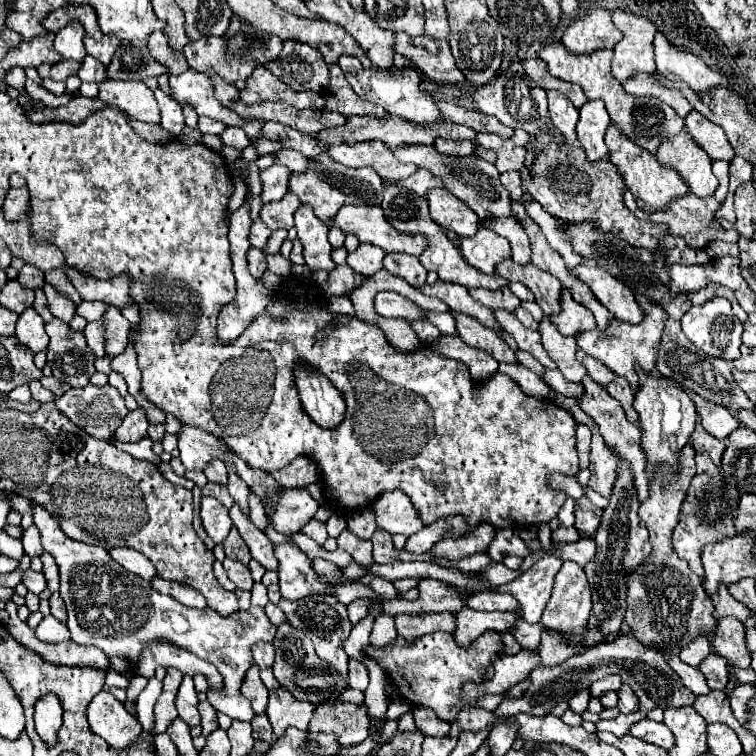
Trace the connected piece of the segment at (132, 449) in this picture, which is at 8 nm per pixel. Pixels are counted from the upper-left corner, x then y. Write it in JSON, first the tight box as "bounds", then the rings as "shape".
{"bounds":[113,437,161,465],"shape":[[[145,437],[145,439],[141,439],[141,441],[137,441],[137,443],[113,443],[117,449],[121,449],[121,451],[127,451],[129,455],[135,455],[137,459],[145,459],[145,461],[151,461],[153,465],[159,465],[161,463],[161,459],[159,459],[159,455],[155,455],[153,451],[151,451],[151,445],[153,445],[153,441],[149,439],[149,437]]]}

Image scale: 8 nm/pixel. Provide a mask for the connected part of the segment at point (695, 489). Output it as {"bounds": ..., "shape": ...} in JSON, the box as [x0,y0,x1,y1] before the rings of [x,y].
{"bounds":[673,473,741,577],"shape":[[[701,473],[701,475],[693,477],[693,481],[687,489],[687,497],[681,507],[679,523],[673,531],[673,549],[681,559],[685,559],[689,563],[689,569],[695,575],[703,577],[701,549],[705,545],[723,541],[727,537],[735,537],[737,529],[735,529],[733,521],[735,521],[735,513],[739,511],[739,497],[741,497],[741,493],[737,489],[731,489],[731,485],[727,485],[727,481],[723,481],[721,473],[719,475]]]}

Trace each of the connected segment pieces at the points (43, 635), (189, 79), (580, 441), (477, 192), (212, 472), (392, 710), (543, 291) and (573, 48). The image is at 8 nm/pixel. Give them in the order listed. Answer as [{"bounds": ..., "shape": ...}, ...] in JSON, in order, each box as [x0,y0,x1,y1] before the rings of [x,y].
[{"bounds":[35,615,71,643],"shape":[[[53,615],[43,617],[43,621],[35,629],[35,635],[39,641],[45,641],[45,643],[63,643],[63,641],[71,639],[67,625],[61,623],[59,619],[55,619]]]},{"bounds":[169,69,261,139],"shape":[[[193,69],[181,75],[169,75],[169,89],[169,95],[177,103],[191,105],[197,111],[197,115],[207,115],[215,121],[221,121],[227,127],[239,127],[247,133],[249,139],[255,139],[259,135],[261,121],[245,121],[237,113],[223,107],[213,97],[213,81],[207,75],[197,73]]]},{"bounds":[577,425,591,469],"shape":[[[577,425],[577,453],[581,469],[589,465],[589,443],[591,443],[591,429],[587,425]]]},{"bounds":[395,145,511,219],"shape":[[[405,145],[395,151],[395,157],[403,163],[413,163],[417,167],[423,167],[431,175],[439,177],[443,181],[443,187],[449,193],[453,193],[457,199],[467,203],[479,219],[485,219],[487,215],[493,215],[493,217],[511,215],[511,209],[509,209],[511,199],[509,199],[507,191],[503,189],[503,185],[499,183],[499,171],[489,161],[475,159],[471,155],[469,157],[447,157],[447,155],[441,155],[435,149],[435,145]]]},{"bounds":[203,461,227,485],"shape":[[[211,461],[211,465],[207,465],[207,469],[203,469],[203,473],[213,483],[223,483],[223,485],[227,483],[227,469],[225,469],[223,461]]]},{"bounds":[385,699,411,721],"shape":[[[395,699],[391,705],[389,705],[389,709],[387,709],[387,713],[385,713],[385,721],[391,721],[391,719],[399,719],[403,713],[407,713],[411,709],[411,703],[407,703],[405,699]]]},{"bounds":[495,259,561,315],"shape":[[[511,259],[501,261],[495,267],[495,273],[505,277],[507,281],[519,281],[519,283],[527,285],[535,293],[535,301],[539,303],[539,307],[543,309],[545,315],[559,311],[561,285],[559,285],[557,277],[551,277],[551,273],[535,269],[531,263],[515,265],[515,261],[511,261]]]},{"bounds":[563,9,621,53],"shape":[[[603,9],[589,11],[577,17],[563,35],[563,45],[569,53],[595,53],[599,49],[613,49],[621,39],[619,29],[615,29],[611,15]]]}]

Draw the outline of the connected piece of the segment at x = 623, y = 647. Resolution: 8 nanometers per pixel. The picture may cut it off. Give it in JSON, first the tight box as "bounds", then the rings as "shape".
{"bounds":[493,635,695,739],"shape":[[[619,635],[615,641],[607,641],[607,643],[599,643],[595,647],[589,647],[585,653],[573,655],[557,667],[533,669],[531,671],[531,687],[527,689],[527,693],[515,701],[505,699],[493,713],[497,717],[507,717],[507,715],[519,713],[519,711],[529,713],[529,715],[545,715],[549,709],[553,709],[561,701],[567,701],[575,693],[587,689],[593,681],[599,681],[599,679],[609,677],[609,675],[619,675],[623,679],[623,683],[631,685],[631,689],[639,697],[639,709],[635,713],[628,715],[620,713],[619,717],[613,721],[599,721],[597,723],[599,731],[611,731],[619,739],[627,733],[631,723],[645,718],[647,711],[651,711],[655,707],[661,707],[661,709],[685,707],[685,705],[693,705],[693,701],[695,701],[695,695],[681,683],[679,675],[669,667],[669,663],[657,651],[641,645],[631,635]]]}

